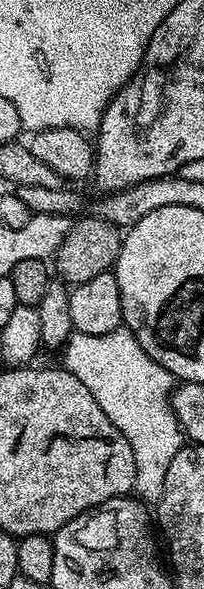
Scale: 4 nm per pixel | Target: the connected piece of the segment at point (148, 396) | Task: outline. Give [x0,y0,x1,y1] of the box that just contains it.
[64,328,184,504]

